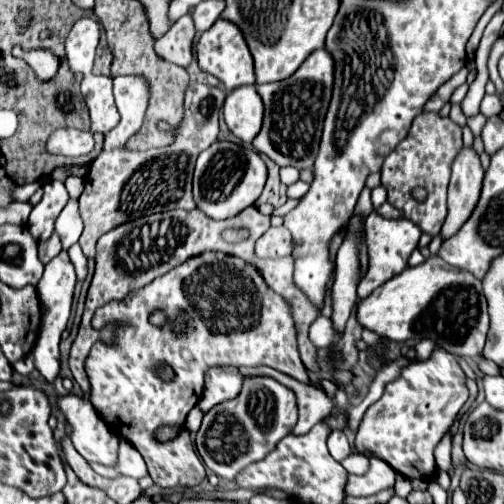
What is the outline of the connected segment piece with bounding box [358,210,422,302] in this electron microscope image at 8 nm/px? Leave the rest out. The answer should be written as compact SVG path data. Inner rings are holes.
M376 210L370 212L366 218L366 244L368 244L368 272L358 284L358 302L366 298L370 292L374 292L378 286L388 282L390 278L398 276L402 270L408 268L410 254L418 248L418 240L422 236L422 230L408 218L400 220L388 220L380 216Z

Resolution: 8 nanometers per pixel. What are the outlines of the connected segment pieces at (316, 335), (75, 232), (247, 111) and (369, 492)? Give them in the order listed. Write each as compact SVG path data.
M328 290L328 304L324 308L324 314L320 314L312 326L310 326L310 340L318 350L324 350L332 346L336 334L332 334L332 324L330 324L330 290Z
M70 198L66 202L66 206L62 208L62 212L56 218L56 234L62 240L62 248L68 250L70 244L78 242L80 234L82 234L82 218L78 214L78 200Z
M240 86L226 94L224 120L234 136L250 144L262 128L264 104L256 86Z
M370 460L370 470L364 476L348 478L348 496L374 496L380 490L392 488L392 468L384 466L380 460Z

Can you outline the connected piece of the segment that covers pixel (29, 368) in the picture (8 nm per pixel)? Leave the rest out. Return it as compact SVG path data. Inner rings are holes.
M30 353L25 358L13 363L12 366L22 376L28 376L35 370L33 354Z

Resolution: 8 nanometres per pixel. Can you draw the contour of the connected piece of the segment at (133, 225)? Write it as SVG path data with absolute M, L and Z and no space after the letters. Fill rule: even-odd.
M248 206L238 216L228 218L228 220L212 220L196 208L190 212L170 210L170 212L162 212L162 214L144 216L144 218L140 218L140 222L132 220L126 224L120 224L120 226L112 228L112 232L102 234L102 238L96 244L96 272L94 272L92 284L88 288L86 308L82 314L82 322L78 326L76 340L70 350L70 370L72 370L74 380L82 386L84 396L88 398L88 378L84 372L84 360L86 360L90 348L94 346L94 342L100 340L100 334L90 326L90 318L96 308L100 308L112 300L122 300L126 294L140 290L142 286L150 284L158 276L164 276L172 268L180 266L188 258L194 258L202 252L224 252L224 254L232 254L232 256L252 262L254 260L254 242L268 228L270 228L270 216L264 216L254 206ZM228 228L238 228L238 230L244 228L248 232L248 238L242 242L236 242L236 244L226 242L222 238L222 232Z

